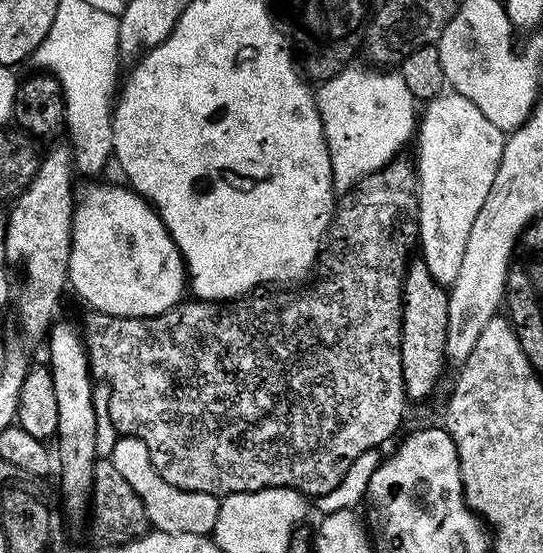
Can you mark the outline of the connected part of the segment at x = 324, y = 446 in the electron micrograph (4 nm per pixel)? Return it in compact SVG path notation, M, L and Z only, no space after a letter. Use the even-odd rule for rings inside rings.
M394 159L389 163L383 164L376 173L369 173L362 178L349 193L345 194L337 202L334 216L330 222L328 230L329 240L325 242L324 248L320 253L320 269L326 272L326 278L323 281L315 283L311 289L306 289L302 294L294 293L298 291L274 291L271 297L265 297L265 292L255 291L247 296L237 298L233 301L227 301L221 305L216 301L199 301L197 299L186 299L177 305L173 305L168 311L164 311L155 317L113 317L107 313L87 312L86 329L84 327L84 344L86 347L86 358L90 361L90 371L95 378L98 377L102 381L106 381L106 385L111 389L110 393L110 421L119 430L117 431L124 437L135 437L140 439L140 443L144 443L150 452L150 458L155 469L164 471L166 482L172 487L183 489L184 491L192 491L193 493L207 493L219 499L229 496L230 493L256 492L264 488L292 488L296 492L306 495L307 498L317 499L322 497L326 492L331 492L336 488L337 484L343 479L345 472L348 471L350 462L370 448L385 446L389 437L397 431L402 425L402 416L406 413L406 405L408 406L408 398L406 396L406 388L404 387L404 375L402 374L402 278L406 275L406 266L411 260L412 254L415 252L416 246L419 244L418 239L418 207L416 204L416 193L412 186L416 181L416 173L410 165L403 159Z

